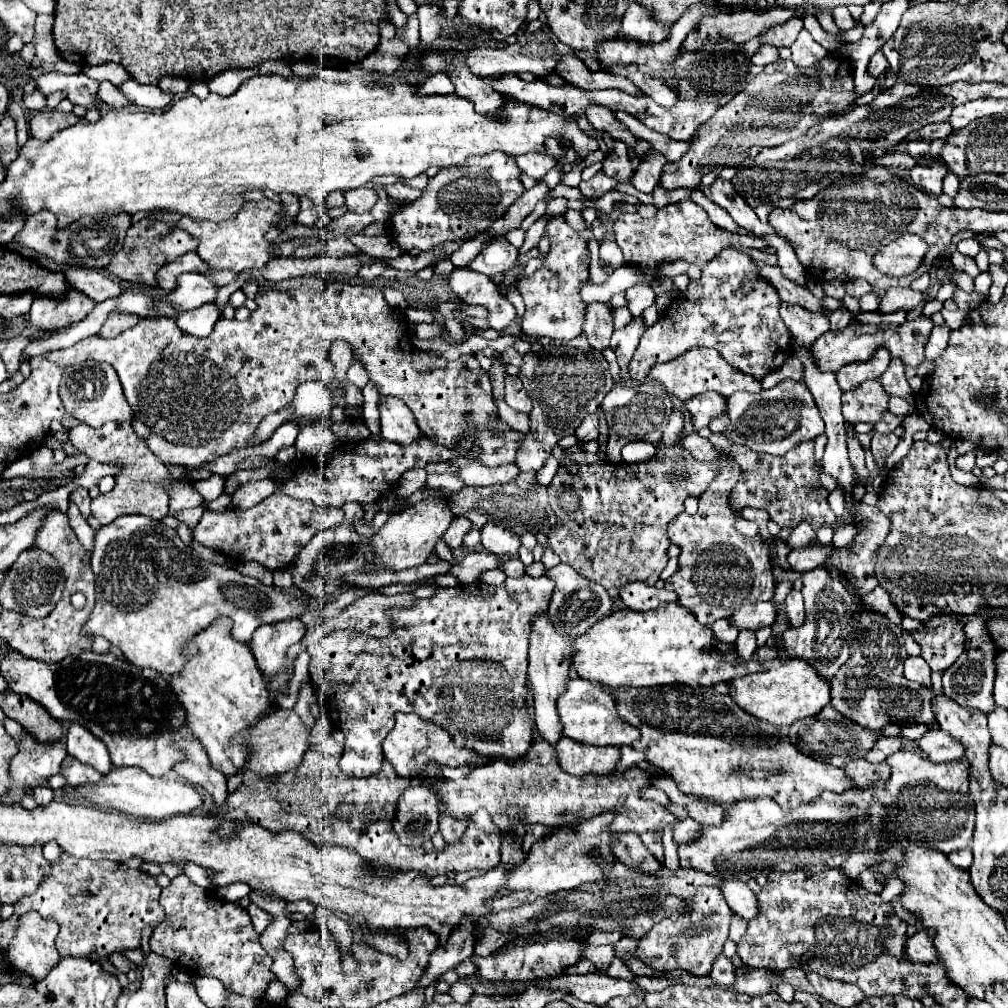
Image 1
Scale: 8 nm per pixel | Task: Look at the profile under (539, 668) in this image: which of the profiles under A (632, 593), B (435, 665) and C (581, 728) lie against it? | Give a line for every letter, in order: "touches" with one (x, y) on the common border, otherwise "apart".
A: apart
B: touches (528, 647)
C: touches (557, 708)

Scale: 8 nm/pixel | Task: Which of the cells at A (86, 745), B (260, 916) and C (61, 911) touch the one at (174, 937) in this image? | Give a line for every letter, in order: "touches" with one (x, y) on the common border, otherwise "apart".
A: apart
B: touches (252, 922)
C: touches (163, 910)

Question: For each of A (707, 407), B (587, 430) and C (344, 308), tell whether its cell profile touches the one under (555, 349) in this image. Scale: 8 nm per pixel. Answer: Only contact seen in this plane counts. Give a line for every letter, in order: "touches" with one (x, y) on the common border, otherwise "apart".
A: apart
B: touches (582, 419)
C: touches (521, 447)

